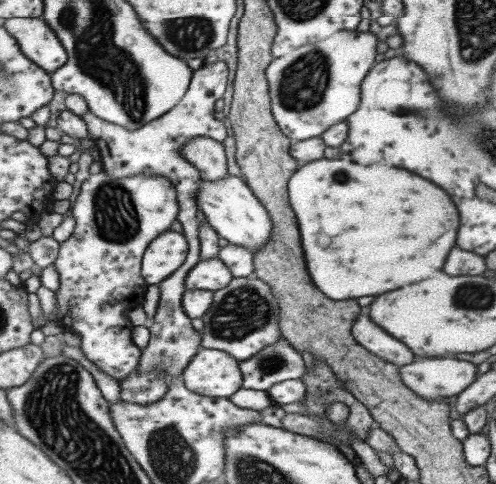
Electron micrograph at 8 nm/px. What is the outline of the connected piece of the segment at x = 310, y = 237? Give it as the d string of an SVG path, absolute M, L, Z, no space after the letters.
M390 156L388 162L374 162L374 164L358 164L358 162L348 162L348 160L314 160L306 164L301 164L300 167L288 180L288 199L290 205L296 213L298 219L298 228L300 238L302 239L302 249L304 249L304 258L310 278L314 284L328 298L332 300L348 300L362 298L363 296L373 296L374 300L382 294L390 294L394 290L400 290L404 286L414 286L414 284L422 284L432 280L434 276L444 272L444 263L448 252L452 250L454 242L456 242L456 234L458 234L458 210L454 206L454 202L450 200L450 196L446 194L446 190L442 190L440 186L436 186L434 182L430 182L428 178L422 178L414 172L408 172L406 168L398 168L398 166L390 166Z

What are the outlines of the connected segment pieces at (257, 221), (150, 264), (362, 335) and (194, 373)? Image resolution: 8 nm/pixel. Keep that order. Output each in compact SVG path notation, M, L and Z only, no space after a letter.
M228 174L226 178L218 182L200 180L200 188L196 194L196 206L200 206L205 218L219 238L226 238L230 244L244 246L252 253L260 250L272 236L272 219L268 215L266 207L254 196L245 180Z
M164 231L145 250L141 273L147 284L159 284L176 272L184 262L189 246L186 237L176 231Z
M360 314L356 318L356 322L352 324L352 336L368 352L398 368L414 363L415 354L403 342L372 322L367 314Z
M204 347L192 357L181 378L187 390L214 398L230 399L243 384L237 358L222 350Z

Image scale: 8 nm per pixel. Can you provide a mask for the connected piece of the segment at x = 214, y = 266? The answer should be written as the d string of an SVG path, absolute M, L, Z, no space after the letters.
M220 257L200 261L186 276L184 285L190 290L211 290L216 292L226 288L235 276Z

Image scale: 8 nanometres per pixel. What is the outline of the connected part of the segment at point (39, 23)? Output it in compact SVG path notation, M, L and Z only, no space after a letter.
M42 18L7 19L4 28L17 40L22 54L42 70L56 72L66 62L64 46Z

